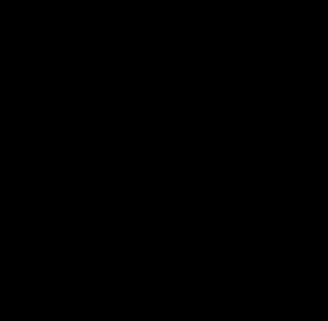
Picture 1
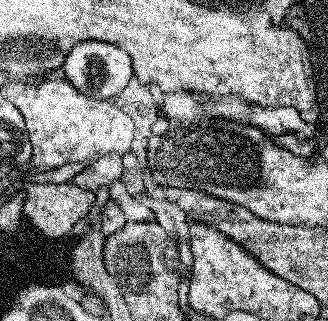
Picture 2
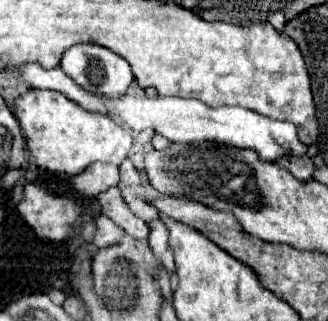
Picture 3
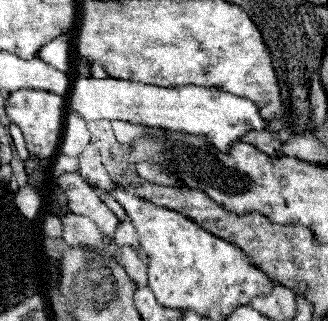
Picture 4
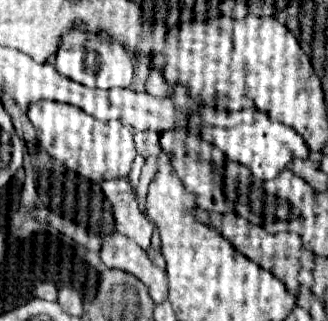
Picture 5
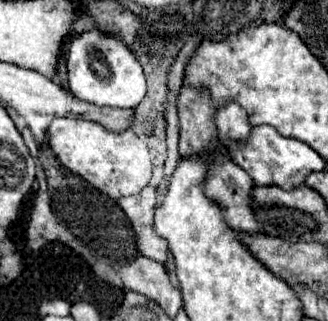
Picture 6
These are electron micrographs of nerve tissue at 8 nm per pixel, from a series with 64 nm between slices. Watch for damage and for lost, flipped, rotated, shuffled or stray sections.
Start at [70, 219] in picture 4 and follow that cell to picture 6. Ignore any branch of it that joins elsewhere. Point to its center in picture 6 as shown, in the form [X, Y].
[143, 275]

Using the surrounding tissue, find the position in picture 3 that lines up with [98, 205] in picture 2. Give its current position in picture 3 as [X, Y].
[88, 212]

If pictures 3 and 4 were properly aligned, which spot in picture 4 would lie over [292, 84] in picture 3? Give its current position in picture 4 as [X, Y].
[246, 58]

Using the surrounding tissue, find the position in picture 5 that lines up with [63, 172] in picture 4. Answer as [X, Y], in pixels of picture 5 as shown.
[106, 183]

